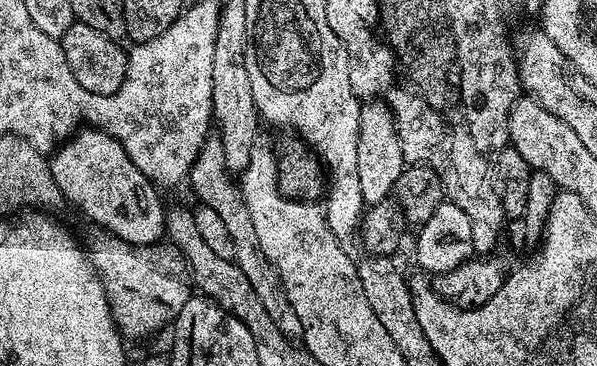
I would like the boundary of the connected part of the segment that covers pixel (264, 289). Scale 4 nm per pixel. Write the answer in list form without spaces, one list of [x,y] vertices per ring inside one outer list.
[[[218,139],[207,140],[205,147],[202,148],[202,154],[196,159],[196,163],[190,169],[188,185],[194,188],[194,193],[203,204],[210,205],[220,219],[224,219],[224,227],[228,227],[228,235],[232,235],[234,244],[234,256],[232,258],[235,265],[244,271],[248,283],[252,283],[252,291],[264,303],[264,311],[280,327],[280,331],[286,337],[298,339],[303,336],[301,321],[297,318],[296,311],[289,305],[288,295],[281,283],[281,277],[277,273],[273,262],[265,257],[261,250],[260,240],[256,235],[255,224],[252,223],[252,215],[245,205],[242,194],[232,182],[231,174],[226,168],[222,142]]]

